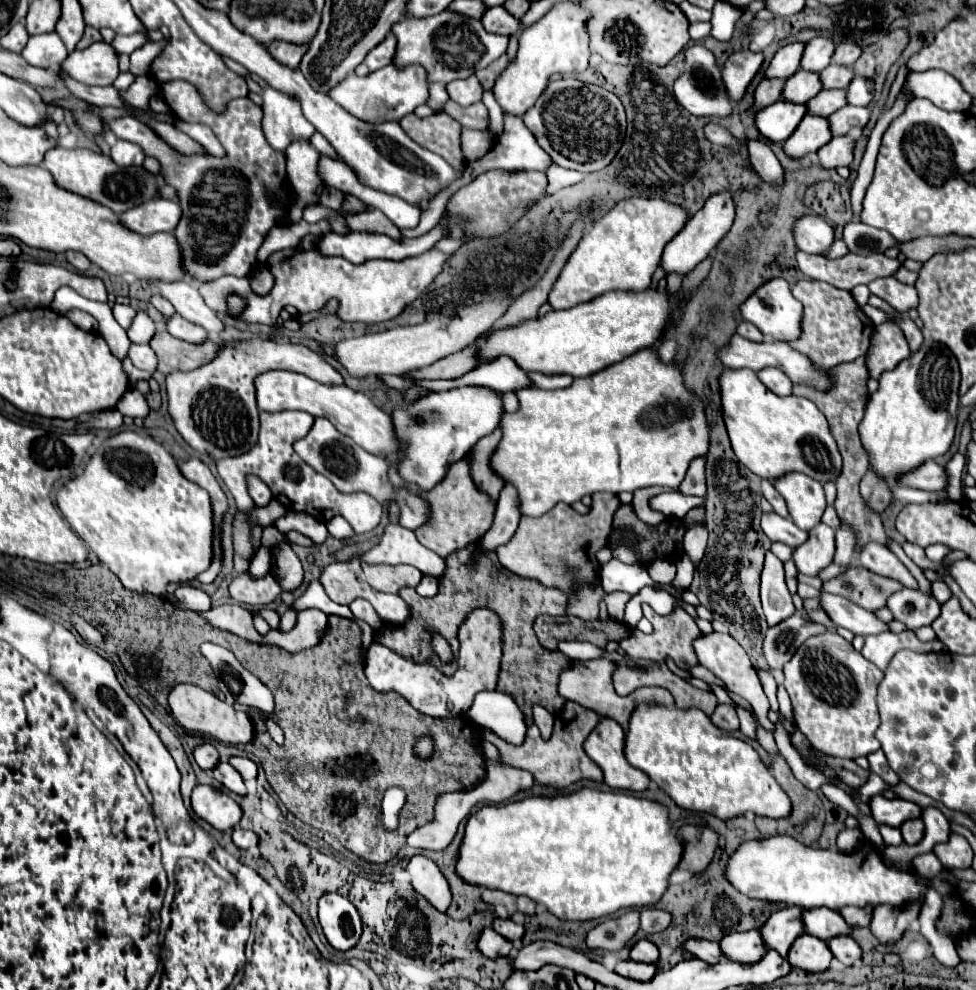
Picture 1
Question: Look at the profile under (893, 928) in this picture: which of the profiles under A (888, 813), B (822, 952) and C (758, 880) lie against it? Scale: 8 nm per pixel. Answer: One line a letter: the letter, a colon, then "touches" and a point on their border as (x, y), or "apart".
A: apart
B: apart
C: touches (898, 906)

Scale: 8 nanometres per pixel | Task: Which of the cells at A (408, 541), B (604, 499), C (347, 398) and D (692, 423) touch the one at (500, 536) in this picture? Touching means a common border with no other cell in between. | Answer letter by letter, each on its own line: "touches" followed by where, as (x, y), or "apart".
A: apart
B: touches (511, 536)
C: apart
D: touches (517, 496)

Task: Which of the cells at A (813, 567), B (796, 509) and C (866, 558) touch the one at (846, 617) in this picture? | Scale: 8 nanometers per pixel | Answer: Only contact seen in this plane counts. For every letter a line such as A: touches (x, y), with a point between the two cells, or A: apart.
A: apart
B: apart
C: apart

